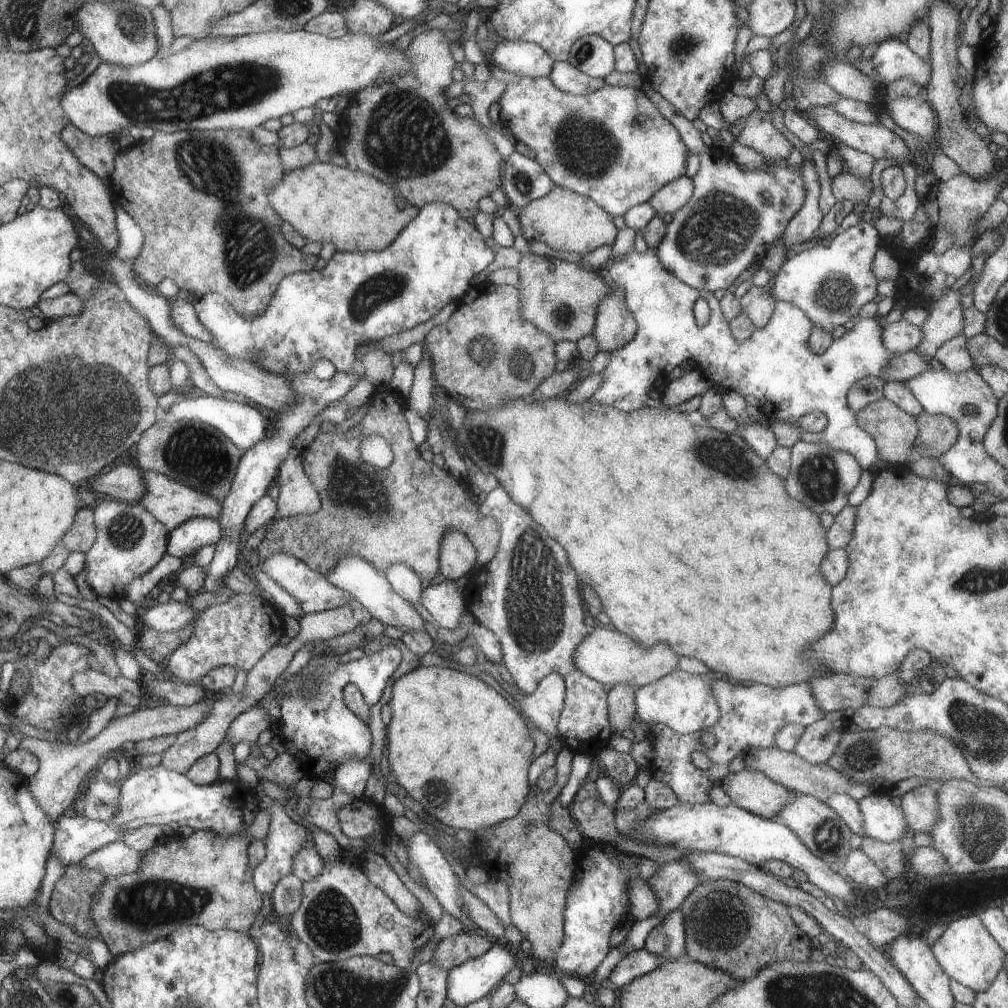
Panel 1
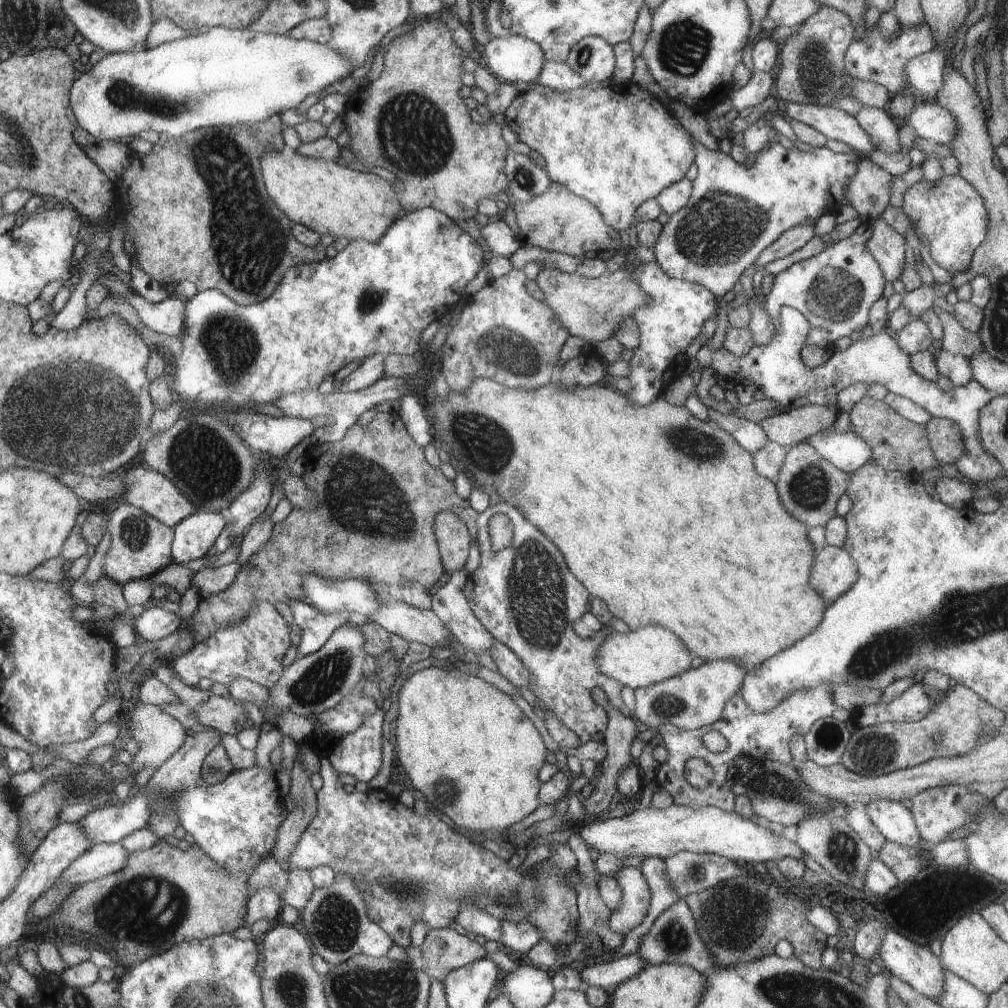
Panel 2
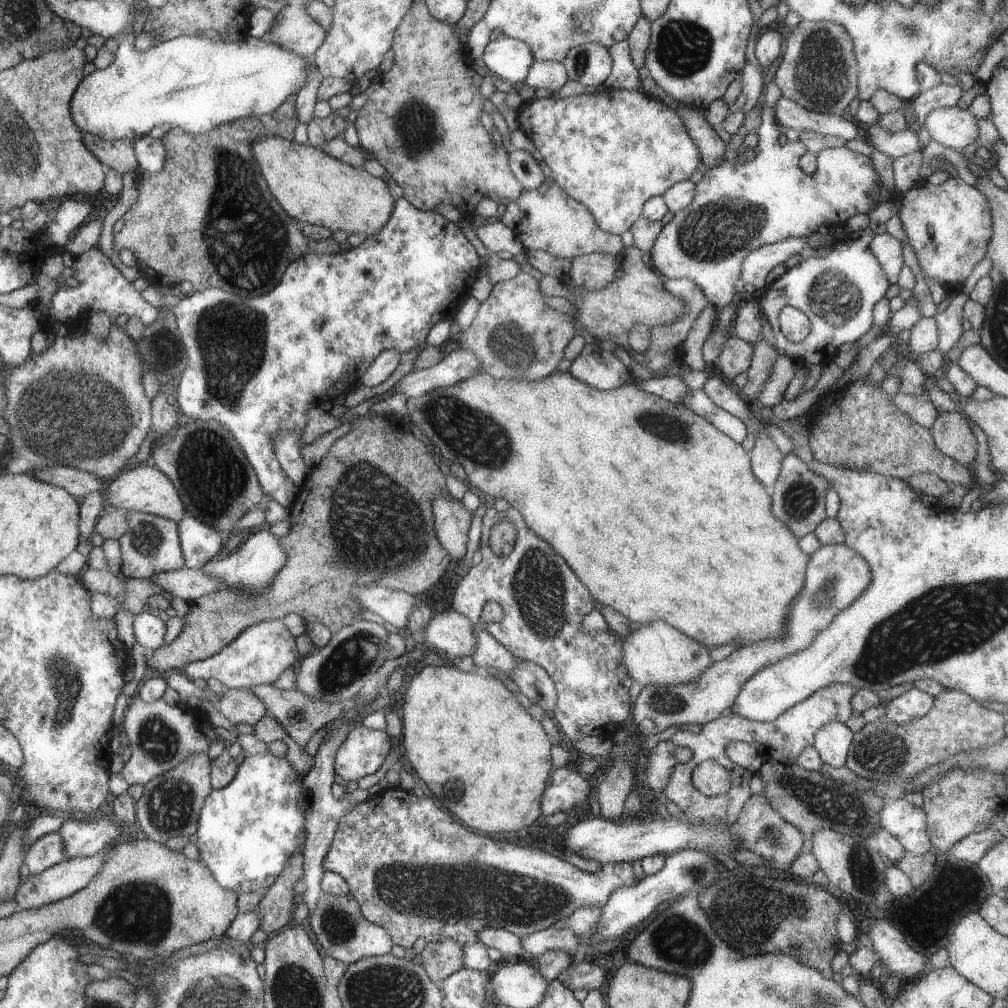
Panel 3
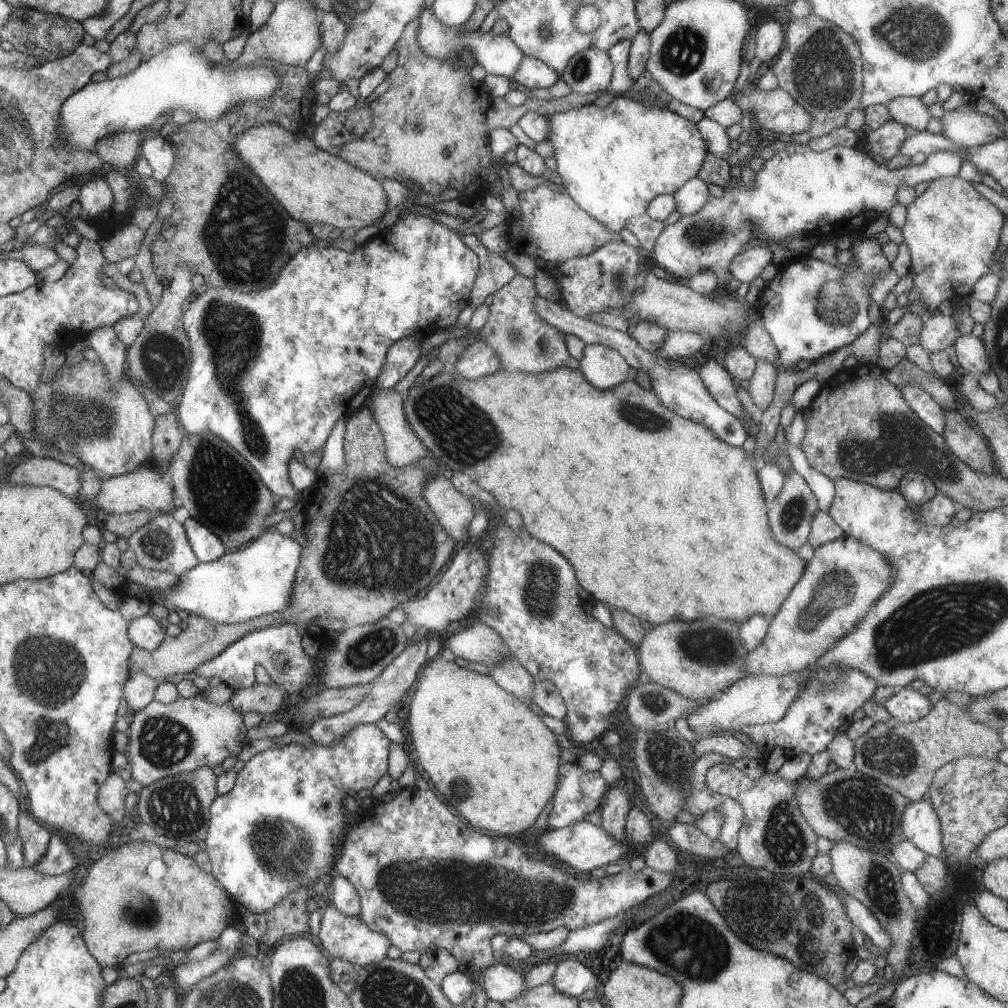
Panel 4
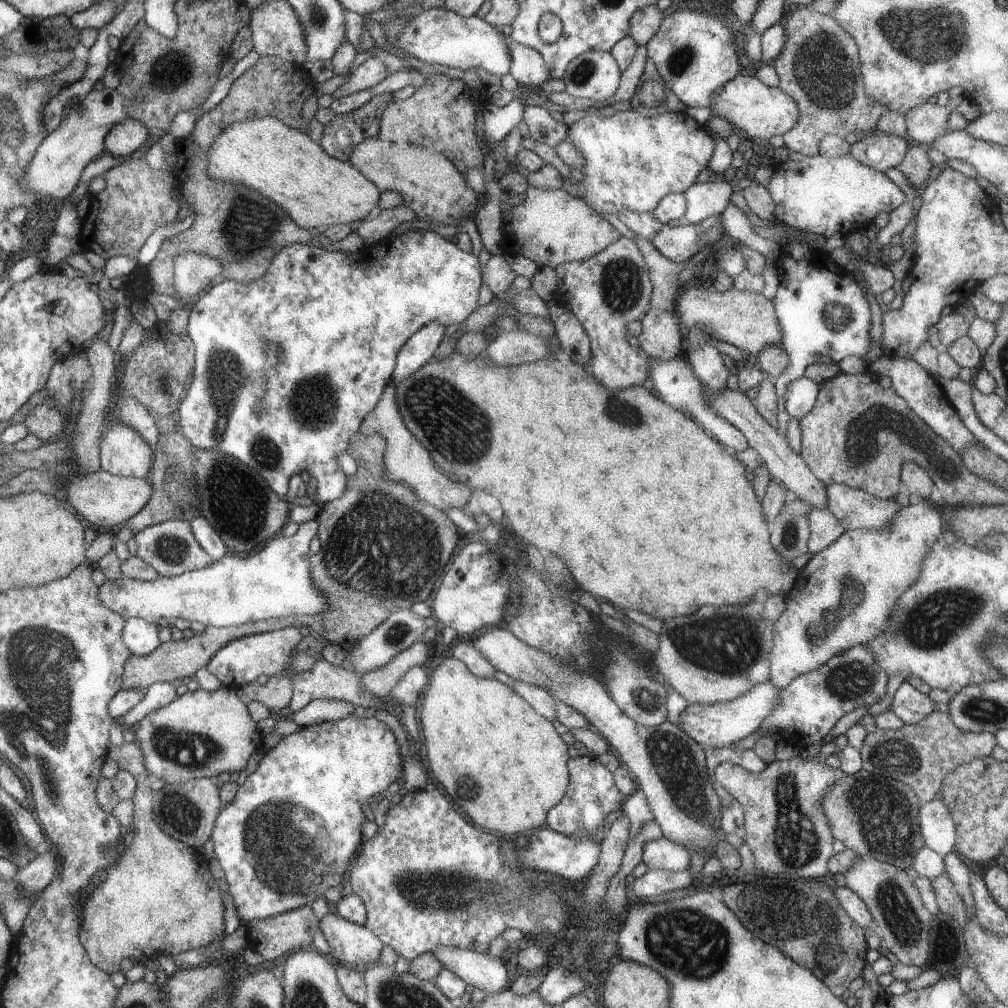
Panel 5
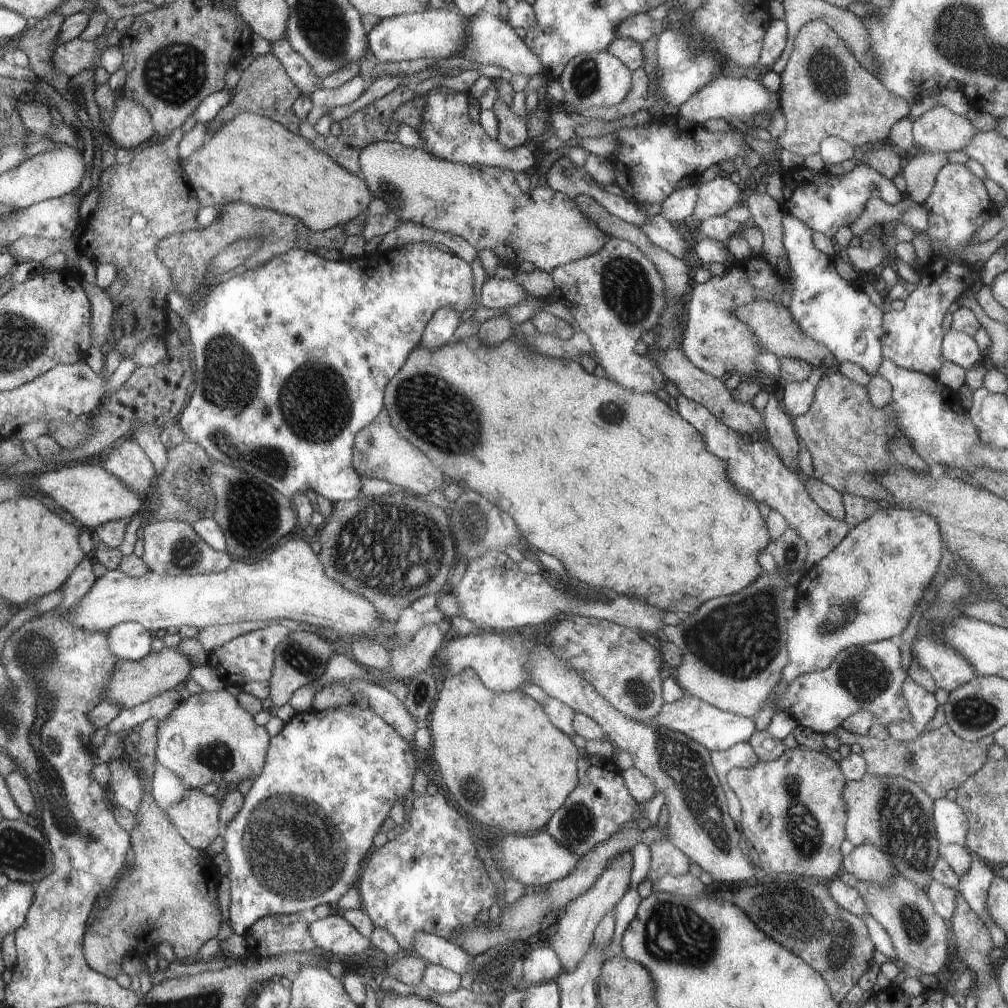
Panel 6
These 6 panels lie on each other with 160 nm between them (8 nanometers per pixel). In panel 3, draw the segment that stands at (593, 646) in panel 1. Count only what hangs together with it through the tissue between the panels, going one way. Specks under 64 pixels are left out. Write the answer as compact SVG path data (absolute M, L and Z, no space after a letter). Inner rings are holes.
M652 621L648 626L643 625L623 638L623 663L633 680L644 687L685 685L692 682L714 664L710 657L711 651L703 642L668 626L666 622Z

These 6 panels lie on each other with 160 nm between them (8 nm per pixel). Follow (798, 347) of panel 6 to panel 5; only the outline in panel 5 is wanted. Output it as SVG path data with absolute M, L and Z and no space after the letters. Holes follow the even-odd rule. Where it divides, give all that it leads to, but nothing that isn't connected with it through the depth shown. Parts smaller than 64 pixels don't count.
M707 285L694 288L681 286L675 299L675 313L684 331L700 329L714 338L737 346L752 358L768 347L780 347L783 343L783 330L775 313L775 303L764 295L755 292L742 292L734 287L726 291L708 289Z

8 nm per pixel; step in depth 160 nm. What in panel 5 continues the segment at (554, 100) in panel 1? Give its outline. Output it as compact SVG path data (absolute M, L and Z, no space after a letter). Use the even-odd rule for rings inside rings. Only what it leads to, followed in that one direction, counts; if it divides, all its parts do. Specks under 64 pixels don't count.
M591 109L586 116L569 127L567 141L574 143L585 156L582 170L584 180L577 183L580 198L601 214L620 214L623 210L652 213L667 194L685 193L696 183L696 177L709 165L715 149L714 138L703 125L685 112L644 117L632 110L618 111L613 116L604 117L598 110Z

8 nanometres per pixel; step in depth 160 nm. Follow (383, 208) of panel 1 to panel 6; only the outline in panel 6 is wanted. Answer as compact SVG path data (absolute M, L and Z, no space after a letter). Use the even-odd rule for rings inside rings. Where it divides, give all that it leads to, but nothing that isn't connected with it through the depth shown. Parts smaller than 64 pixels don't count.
M242 113L227 122L212 136L207 136L205 143L181 160L181 164L202 206L220 208L232 201L248 203L299 218L313 231L325 231L351 221L367 212L374 198L364 178L352 174L328 154L316 150L305 137L296 136L283 124L254 113Z

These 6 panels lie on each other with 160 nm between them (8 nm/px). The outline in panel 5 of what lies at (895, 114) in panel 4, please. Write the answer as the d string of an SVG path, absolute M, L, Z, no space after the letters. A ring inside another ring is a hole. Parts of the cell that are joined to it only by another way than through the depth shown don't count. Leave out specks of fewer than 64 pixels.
M925 102L914 107L904 115L907 122L907 135L923 146L932 145L938 137L943 137L952 131L948 126L948 118L949 113L955 110L956 106L958 106L956 102L950 108L938 103Z

